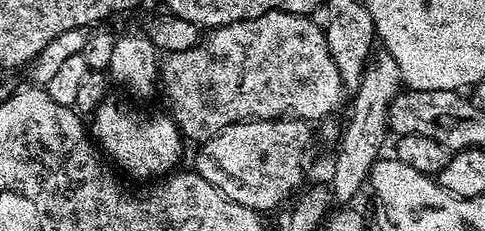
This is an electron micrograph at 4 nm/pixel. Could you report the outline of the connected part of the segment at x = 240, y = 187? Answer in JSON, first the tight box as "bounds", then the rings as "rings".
{"bounds":[192,119,313,213],"rings":[[[251,119],[248,123],[236,123],[223,129],[215,137],[204,140],[198,146],[201,148],[198,149],[192,166],[197,175],[207,181],[207,185],[219,189],[219,193],[235,201],[235,205],[243,205],[258,213],[273,211],[306,182],[305,170],[313,163],[313,131],[309,127],[312,126],[303,119]]]}

